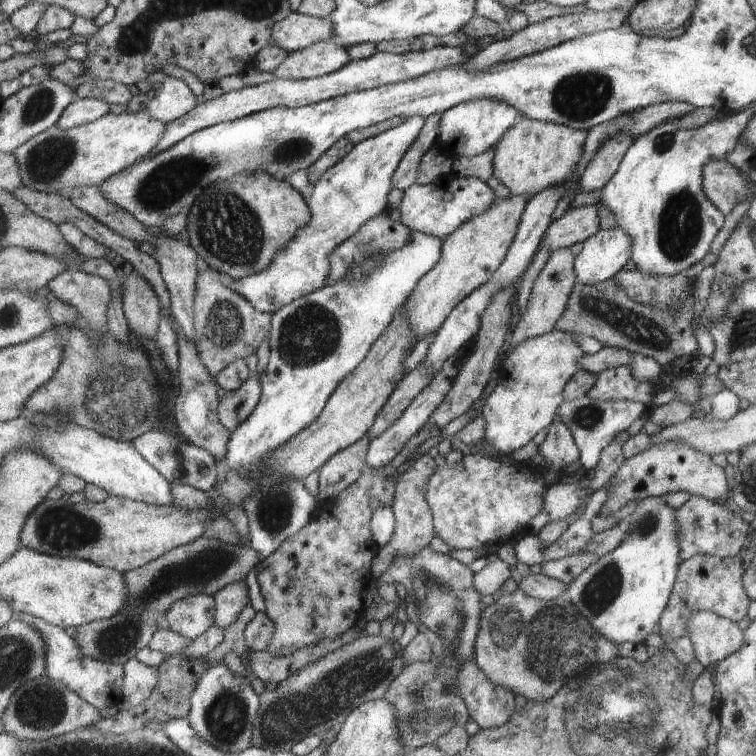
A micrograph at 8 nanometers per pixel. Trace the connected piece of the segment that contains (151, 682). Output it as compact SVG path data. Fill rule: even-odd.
M138 657L125 664L124 700L120 709L131 709L143 705L160 684L159 667L149 667Z

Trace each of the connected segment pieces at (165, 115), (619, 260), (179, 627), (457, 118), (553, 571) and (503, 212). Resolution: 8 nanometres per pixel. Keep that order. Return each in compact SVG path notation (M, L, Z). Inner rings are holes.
M167 76L164 84L150 93L150 102L144 107L153 117L171 123L190 114L198 106L198 95L175 77Z
M598 229L583 242L581 252L574 257L574 272L582 285L593 285L615 277L628 262L631 238L626 231Z
M202 593L176 602L169 610L167 620L173 631L195 641L217 624L216 611L215 597Z
M476 99L443 114L440 125L439 144L452 149L457 156L475 157L482 154L503 137L518 121L519 111L505 102L494 99Z
M582 551L577 555L564 557L557 561L542 563L542 573L555 578L565 585L569 585L577 576L580 576L591 564L600 558L596 553Z
M531 194L510 195L509 197L497 197L492 201L492 206L486 209L477 217L472 217L466 222L460 230L457 230L451 237L445 240L443 246L443 257L440 259L439 265L425 274L422 281L419 282L414 294L410 297L404 308L409 312L409 319L413 322L413 327L419 336L419 340L426 338L432 332L439 332L444 323L451 317L451 314L459 308L462 301L486 285L496 272L500 269L503 262L507 258L507 254L518 234L521 218L531 200Z

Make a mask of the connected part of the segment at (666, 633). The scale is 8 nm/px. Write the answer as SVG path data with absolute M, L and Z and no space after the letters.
M696 555L682 561L677 568L674 591L669 596L659 620L661 638L673 641L680 637L687 637L687 622L695 611L707 610L736 624L747 616L751 600L742 585L744 568L740 561L739 556L721 559L710 555Z

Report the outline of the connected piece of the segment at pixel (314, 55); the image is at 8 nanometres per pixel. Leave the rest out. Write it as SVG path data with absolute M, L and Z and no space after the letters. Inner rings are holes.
M322 41L306 50L290 53L274 74L280 79L293 81L315 79L335 73L351 62L348 49L338 41Z

